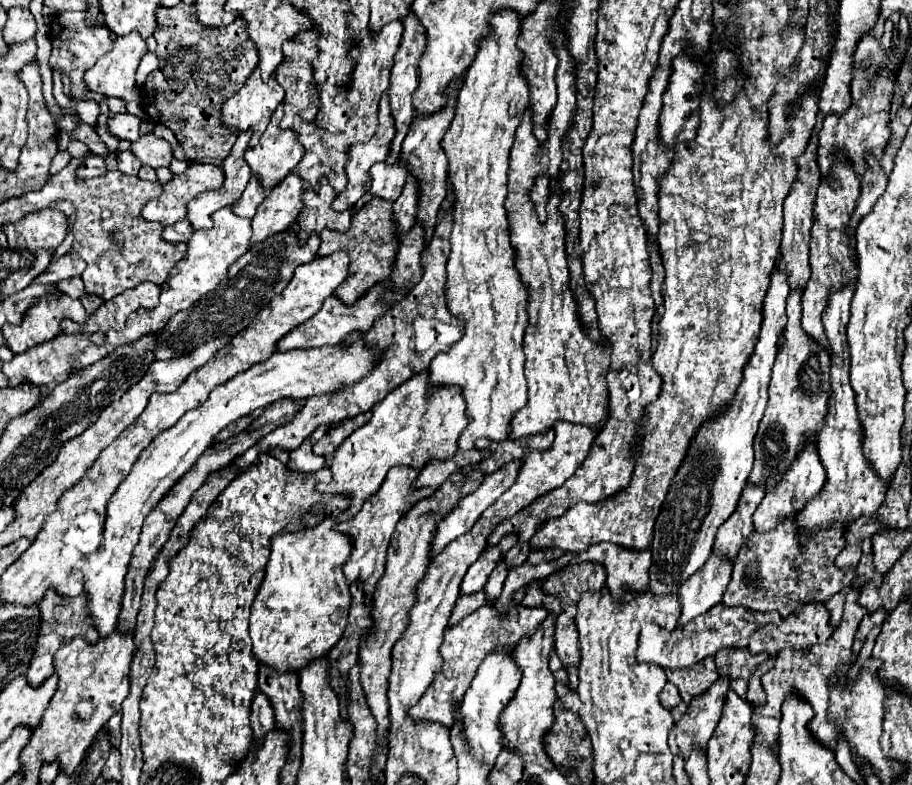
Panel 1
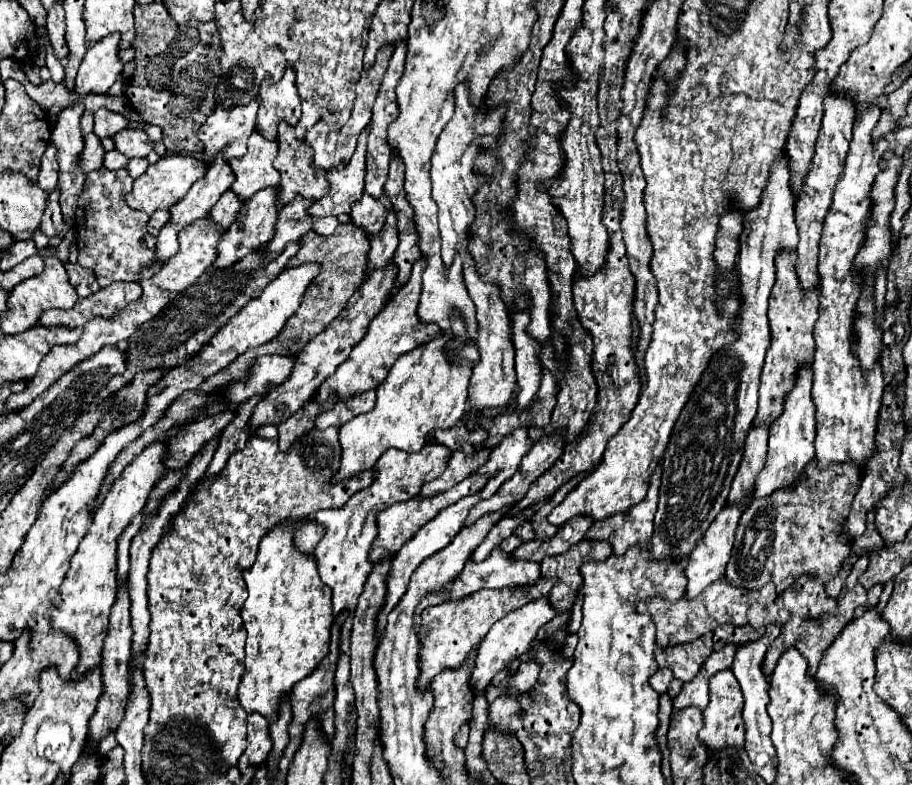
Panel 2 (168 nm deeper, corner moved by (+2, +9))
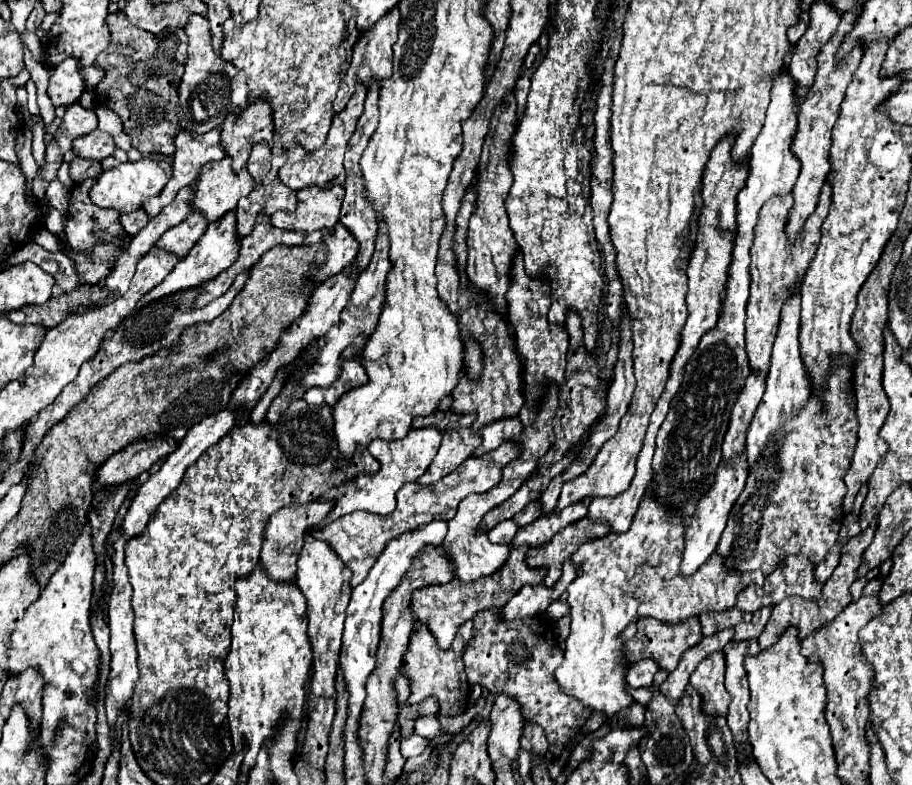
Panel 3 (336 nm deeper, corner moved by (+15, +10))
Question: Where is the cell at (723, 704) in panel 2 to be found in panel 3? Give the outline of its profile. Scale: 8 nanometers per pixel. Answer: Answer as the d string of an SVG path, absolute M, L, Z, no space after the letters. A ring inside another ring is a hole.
M713 652L705 658L691 674L691 686L703 696L703 710L711 716L727 714L731 696L723 686L725 678L725 656L723 652Z

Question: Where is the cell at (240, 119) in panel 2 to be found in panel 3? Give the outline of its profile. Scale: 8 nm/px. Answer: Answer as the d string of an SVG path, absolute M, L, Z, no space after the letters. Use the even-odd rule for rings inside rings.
M219 128L207 134L195 134L195 136L181 130L175 138L175 154L171 162L173 176L169 184L165 184L159 196L155 196L153 200L145 200L141 208L147 212L149 218L157 216L163 206L173 202L173 198L181 188L191 186L195 182L201 166L221 158L225 158L225 152L219 144Z

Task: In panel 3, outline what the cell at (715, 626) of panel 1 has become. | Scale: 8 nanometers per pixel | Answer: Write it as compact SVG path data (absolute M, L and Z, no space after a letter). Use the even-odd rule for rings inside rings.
M717 552L713 558L709 558L693 576L673 576L665 578L665 568L641 568L641 582L639 582L639 616L653 616L661 622L681 622L689 616L699 616L703 610L717 610L723 612L727 608L735 606L737 594L753 580L749 572L733 572L725 568L725 558Z

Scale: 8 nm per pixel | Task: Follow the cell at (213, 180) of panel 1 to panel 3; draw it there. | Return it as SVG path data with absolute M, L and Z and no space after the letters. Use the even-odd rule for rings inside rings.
M117 148L117 152L113 152L113 156L109 156L101 162L103 172L101 172L101 176L97 176L93 188L89 190L89 198L95 206L113 208L119 214L127 214L127 212L133 212L133 210L141 208L145 198L157 196L161 192L161 188L169 182L169 176L171 176L171 164L169 162L141 158L139 162L131 164L131 162L125 162L125 160L127 158L121 158L121 150ZM121 162L125 162L125 164L121 164ZM107 168L111 168L111 170L107 170Z

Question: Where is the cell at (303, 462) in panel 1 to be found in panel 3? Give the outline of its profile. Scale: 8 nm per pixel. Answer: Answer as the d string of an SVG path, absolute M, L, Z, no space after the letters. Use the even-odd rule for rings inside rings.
M379 224L379 236L377 236L377 244L375 244L375 254L371 258L369 268L359 274L355 290L351 294L351 300L347 302L347 306L341 312L341 320L325 336L321 336L321 338L318 338L308 346L305 352L295 361L299 363L299 361L306 359L308 368L306 370L294 370L294 374L304 376L293 376L293 380L289 380L289 384L283 386L281 394L271 402L271 406L267 410L267 416L265 416L267 422L271 422L271 424L277 422L279 414L289 406L289 402L295 400L295 398L303 398L307 388L333 384L337 380L339 372L341 372L339 358L341 358L341 352L345 348L349 348L349 346L363 348L365 346L367 336L377 326L377 320L379 320L379 314L381 314L381 306L383 306L383 300L385 300L385 280L387 280L387 272L391 268L391 262L389 262L389 238L387 238L387 230L385 228L387 228L385 224Z

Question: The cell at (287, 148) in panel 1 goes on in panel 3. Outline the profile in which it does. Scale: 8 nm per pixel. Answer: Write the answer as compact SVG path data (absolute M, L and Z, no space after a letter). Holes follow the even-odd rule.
M231 158L209 162L201 168L201 176L195 180L191 210L203 212L207 222L215 222L223 214L235 210L239 198L247 196L251 190L253 178L247 168L235 174L231 168Z

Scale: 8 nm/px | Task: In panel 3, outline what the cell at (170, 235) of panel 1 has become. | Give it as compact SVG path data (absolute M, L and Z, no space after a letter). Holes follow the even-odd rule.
M137 210L137 212L129 212L129 214L123 214L121 216L121 226L125 228L125 232L129 234L129 236L135 236L141 228L145 228L145 224L149 222L149 218L147 218L147 214L145 214L145 210Z

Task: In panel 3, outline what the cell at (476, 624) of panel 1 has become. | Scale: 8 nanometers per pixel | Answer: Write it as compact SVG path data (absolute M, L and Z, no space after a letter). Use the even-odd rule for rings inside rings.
M521 546L521 548L511 548L509 560L493 574L487 578L479 578L475 582L463 584L457 578L453 578L447 584L431 584L425 588L419 588L417 592L413 592L413 612L415 616L425 622L429 626L429 630L433 632L433 636L437 636L439 646L441 648L449 648L457 628L465 622L471 620L479 610L487 610L487 608L503 608L509 598L525 584L541 584L545 578L545 568L529 568L525 564L525 552L529 546Z

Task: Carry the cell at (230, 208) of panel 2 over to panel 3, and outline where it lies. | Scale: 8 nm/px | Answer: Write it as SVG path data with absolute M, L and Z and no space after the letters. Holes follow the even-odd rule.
M199 212L189 214L181 224L169 228L159 240L157 240L157 248L159 250L167 250L173 252L177 258L185 258L189 254L189 250L193 248L193 244L199 240L199 236L205 232L207 224L205 224L205 216L201 216Z

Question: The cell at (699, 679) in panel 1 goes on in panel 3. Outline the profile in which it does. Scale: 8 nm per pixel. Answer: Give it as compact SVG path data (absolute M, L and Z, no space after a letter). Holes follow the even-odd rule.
M637 618L637 634L625 644L625 658L633 664L635 660L641 660L641 658L651 658L659 664L659 668L667 670L667 672L673 672L679 664L679 658L681 654L695 646L699 640L703 638L701 634L701 624L699 624L699 618L693 618L693 620L685 620L685 624L659 624L659 620L653 620L653 618Z

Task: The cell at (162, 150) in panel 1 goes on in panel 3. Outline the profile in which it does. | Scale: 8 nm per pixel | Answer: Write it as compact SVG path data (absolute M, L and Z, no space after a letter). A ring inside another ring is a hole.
M93 130L89 136L79 136L73 140L73 154L79 158L91 158L91 160L103 160L105 156L111 156L115 152L113 136L103 130Z

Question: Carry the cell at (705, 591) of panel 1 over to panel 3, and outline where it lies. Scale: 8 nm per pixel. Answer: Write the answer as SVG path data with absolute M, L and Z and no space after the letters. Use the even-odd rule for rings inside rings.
M745 452L737 454L737 458L733 458L733 460L727 460L727 462L723 460L721 468L717 468L713 488L709 488L709 492L705 492L705 496L697 502L697 510L693 512L691 524L685 532L685 554L683 554L683 562L681 562L681 574L685 574L685 576L693 574L715 552L719 536L725 530L727 516L729 516L737 496L741 494L741 490L745 486L747 472L749 472L749 466L747 466L747 460L745 460Z

